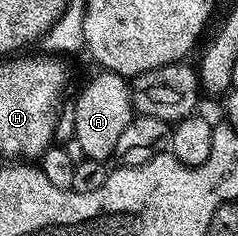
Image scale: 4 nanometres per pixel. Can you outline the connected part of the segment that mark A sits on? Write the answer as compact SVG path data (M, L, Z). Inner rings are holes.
M99 69L95 78L86 82L86 87L78 94L74 102L74 142L82 149L82 158L91 158L109 163L114 156L116 140L124 128L136 116L134 105L130 100L128 82L121 74L114 74L110 70Z

